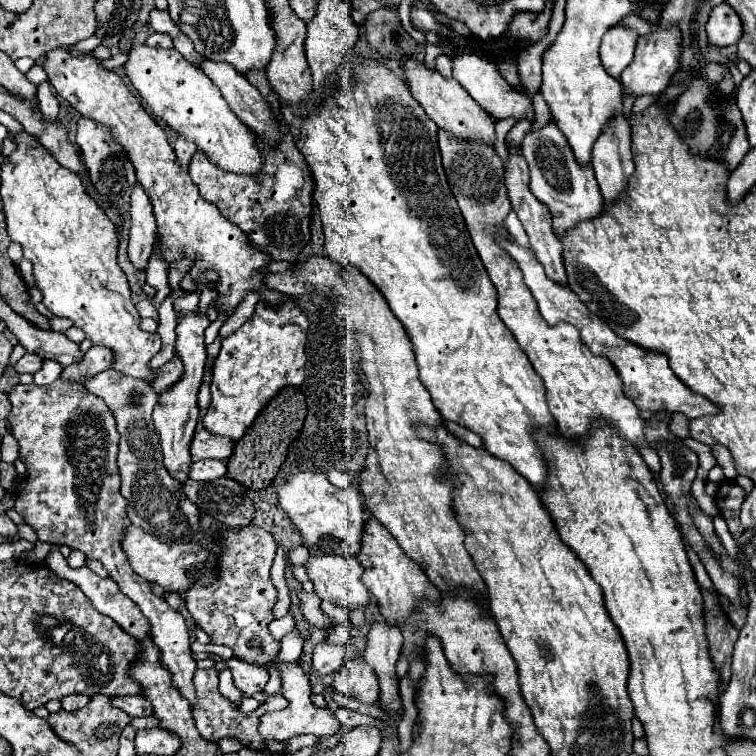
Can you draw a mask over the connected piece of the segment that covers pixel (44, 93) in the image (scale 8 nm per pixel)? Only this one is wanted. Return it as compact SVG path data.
M48 80L37 87L37 99L39 100L39 108L43 119L49 122L54 121L59 112L60 102L58 97L53 94Z

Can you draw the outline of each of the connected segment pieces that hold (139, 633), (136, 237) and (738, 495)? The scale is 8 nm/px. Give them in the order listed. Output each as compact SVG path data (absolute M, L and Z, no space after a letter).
M53 548L53 550L49 552L49 556L47 556L47 566L49 566L59 578L65 578L65 580L75 582L75 584L85 592L85 596L93 602L93 606L95 606L97 612L101 612L101 614L113 618L113 620L115 620L127 634L131 634L137 642L143 642L143 640L151 638L151 624L149 624L149 620L141 614L141 610L139 610L137 606L133 606L133 600L129 600L129 598L119 590L119 586L117 586L111 578L99 578L99 576L97 576L95 572L91 572L87 566L81 566L81 568L77 568L77 570L69 568L69 566L67 566L67 560L61 556L61 552L59 552L57 548Z
M137 184L131 196L131 230L127 254L137 270L147 270L147 260L155 242L155 216L145 190Z
M723 480L717 488L717 494L715 494L717 508L719 508L721 516L725 518L729 532L735 540L743 534L743 528L741 528L741 522L737 520L737 516L739 516L739 510L741 510L745 496L747 496L745 490L739 488L739 484L735 480Z

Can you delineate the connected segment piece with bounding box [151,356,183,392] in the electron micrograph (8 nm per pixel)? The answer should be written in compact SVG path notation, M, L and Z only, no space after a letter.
M175 356L171 362L161 366L161 376L157 376L157 380L153 380L151 386L155 388L155 392L161 392L169 388L171 384L175 384L181 378L181 374L183 374L183 366L181 366L179 356Z

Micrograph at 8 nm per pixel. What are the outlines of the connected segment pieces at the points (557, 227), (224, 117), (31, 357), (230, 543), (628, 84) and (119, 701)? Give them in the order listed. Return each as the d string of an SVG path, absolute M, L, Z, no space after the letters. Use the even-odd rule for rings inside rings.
M553 118L539 130L525 134L521 142L521 152L527 158L531 182L529 188L539 202L549 206L553 216L553 230L557 236L563 236L565 230L577 226L583 220L591 220L603 210L603 196L597 186L593 168L581 168L577 164L571 146L567 144L563 132L553 124Z
M131 42L127 48L127 76L139 96L159 118L163 118L177 134L183 134L187 140L195 142L195 146L223 170L257 176L261 168L261 152L253 142L255 136L237 116L233 116L233 110L225 98L221 98L221 92L201 68L189 64L175 48L151 48L147 44L135 42Z
M25 354L21 360L17 360L13 364L13 368L15 368L17 374L25 374L25 372L33 374L33 372L37 372L41 368L41 364L43 364L41 356L37 356L37 354Z
M259 526L215 530L211 536L221 544L221 564L217 564L217 580L209 586L195 584L185 592L185 606L193 616L195 624L209 634L211 644L229 646L239 660L249 664L269 666L277 662L281 642L269 632L277 590L271 582L269 568L277 550L275 538Z
M653 26L653 32L649 32L647 36L641 36L637 40L635 58L623 70L621 84L625 88L629 88L635 96L641 96L641 94L661 94L669 86L671 76L679 70L679 64L677 64L677 56L679 54L681 54L681 32L677 32L677 28Z
M121 696L121 698L113 698L113 704L121 710L125 710L133 718L153 714L153 708L151 708L149 700L145 700L145 696Z

